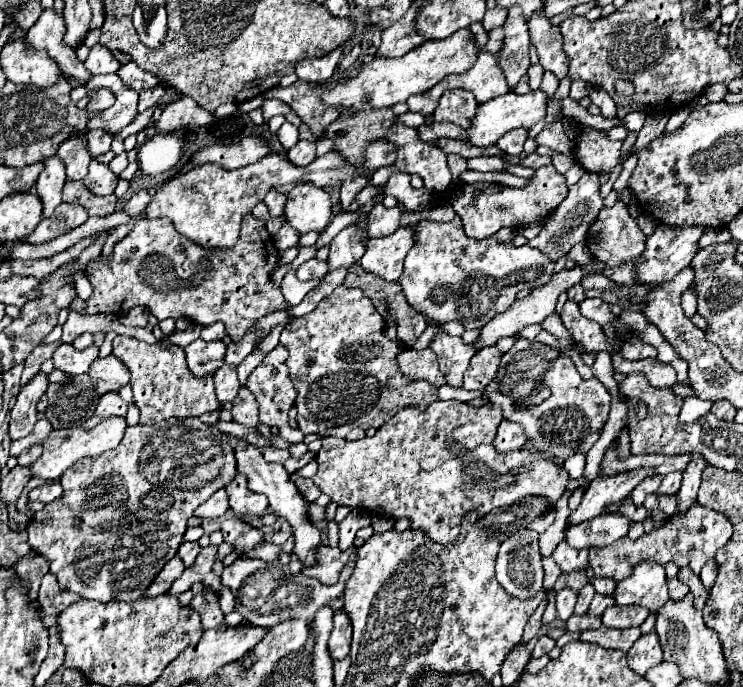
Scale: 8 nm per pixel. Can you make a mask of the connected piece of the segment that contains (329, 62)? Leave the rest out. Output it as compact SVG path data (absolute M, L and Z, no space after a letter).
M336 48L320 58L302 60L300 64L296 64L296 76L304 82L314 82L314 84L328 82L334 76L340 58L342 58L342 48Z

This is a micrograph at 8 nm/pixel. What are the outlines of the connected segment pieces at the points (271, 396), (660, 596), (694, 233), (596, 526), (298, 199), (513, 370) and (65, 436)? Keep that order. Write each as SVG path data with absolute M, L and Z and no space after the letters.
M278 344L256 368L254 372L248 376L248 390L256 396L258 404L260 404L260 422L264 422L266 426L278 426L279 436L286 442L293 444L302 442L305 435L299 429L292 428L288 425L288 410L294 404L296 398L296 390L292 386L292 380L288 376L288 368L286 368L286 358L288 358L288 350Z
M652 560L636 566L632 576L618 582L614 590L614 600L620 606L638 604L638 606L648 608L650 612L656 612L658 608L662 608L670 600L668 588L666 588L664 566Z
M660 224L654 230L654 234L646 240L646 250L642 252L642 256L636 262L636 268L634 268L636 280L646 286L672 280L682 268L686 268L692 262L692 256L698 252L698 238L702 236L702 232L704 228L692 228L692 226L672 228L672 226Z
M604 514L594 520L568 526L564 532L564 542L570 548L602 548L628 534L630 520L620 514Z
M300 182L286 196L288 200L284 206L284 216L298 234L306 234L310 230L322 232L330 224L332 204L328 192L322 188Z
M518 336L514 346L502 354L502 364L494 376L500 390L510 396L510 400L524 398L532 392L536 378L548 364L548 360L560 356L550 344L534 342Z
M112 416L108 420L104 420L100 426L92 428L92 430L84 430L84 428L62 428L62 430L52 430L50 436L42 442L44 452L42 456L30 466L32 478L58 478L66 468L70 468L76 460L84 458L84 456L100 456L112 448L116 448L124 436L126 430L126 418L122 416Z

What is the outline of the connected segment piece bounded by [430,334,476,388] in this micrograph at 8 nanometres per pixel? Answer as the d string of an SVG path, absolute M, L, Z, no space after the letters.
M438 334L430 348L438 356L440 372L446 376L446 384L452 388L462 388L462 376L476 352L472 344L464 344L458 336Z

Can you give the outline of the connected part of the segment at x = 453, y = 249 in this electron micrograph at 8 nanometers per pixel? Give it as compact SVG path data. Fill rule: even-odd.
M456 216L450 222L432 222L422 220L418 224L418 238L416 246L408 252L404 260L404 272L400 276L402 292L406 294L408 304L424 314L430 322L450 322L458 320L466 330L482 328L492 316L504 312L516 300L516 294L524 288L536 288L540 284L546 284L554 274L554 262L548 260L540 250L530 246L512 246L512 244L500 244L496 238L486 240L474 240L468 238L462 230L462 220Z

